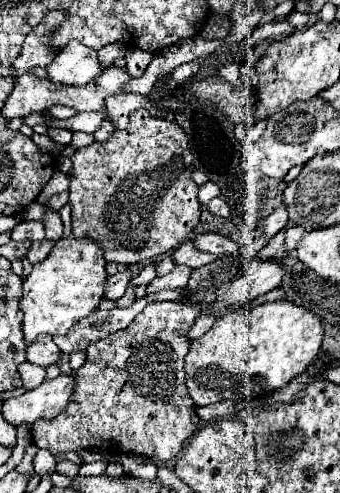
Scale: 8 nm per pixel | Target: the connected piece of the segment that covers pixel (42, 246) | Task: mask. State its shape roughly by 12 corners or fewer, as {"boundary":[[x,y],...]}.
{"boundary":[[51,240],[33,242],[27,252],[31,264],[39,264],[49,256]]}

